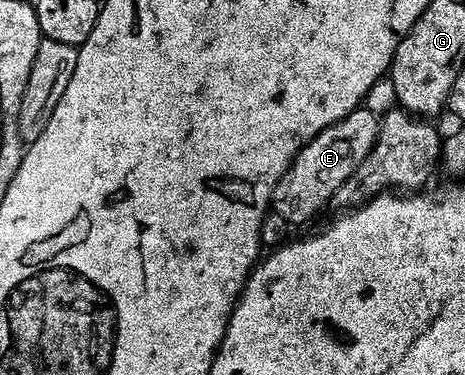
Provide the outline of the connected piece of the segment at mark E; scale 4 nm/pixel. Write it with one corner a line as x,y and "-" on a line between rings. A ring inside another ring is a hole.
358,107
343,119
331,123
331,127
319,131
315,139
298,151
287,172
279,179
273,192
272,212
283,215
290,227
307,224
316,215
317,209
332,202
334,191
344,183
347,175
351,175
351,171
355,171
357,162
367,159
377,138
378,128
378,114

